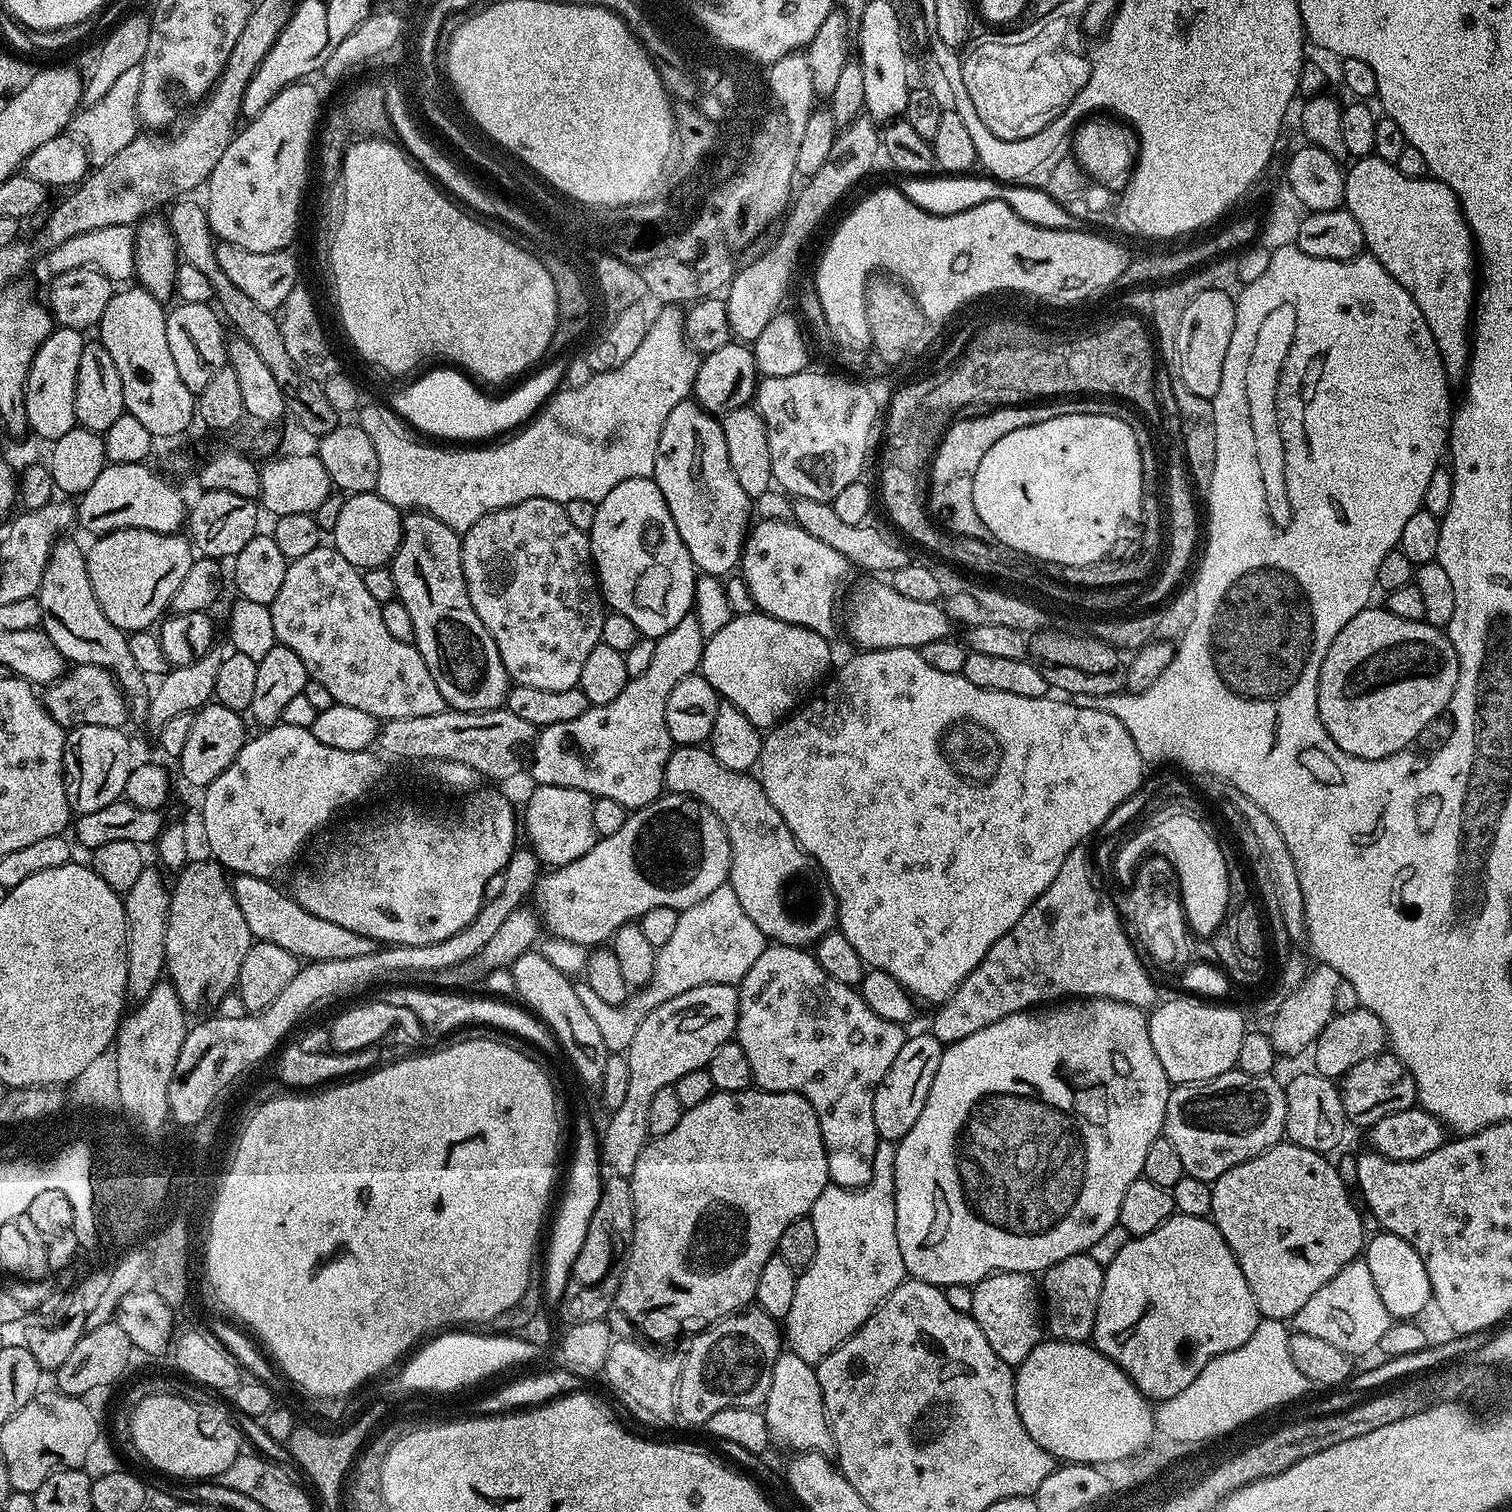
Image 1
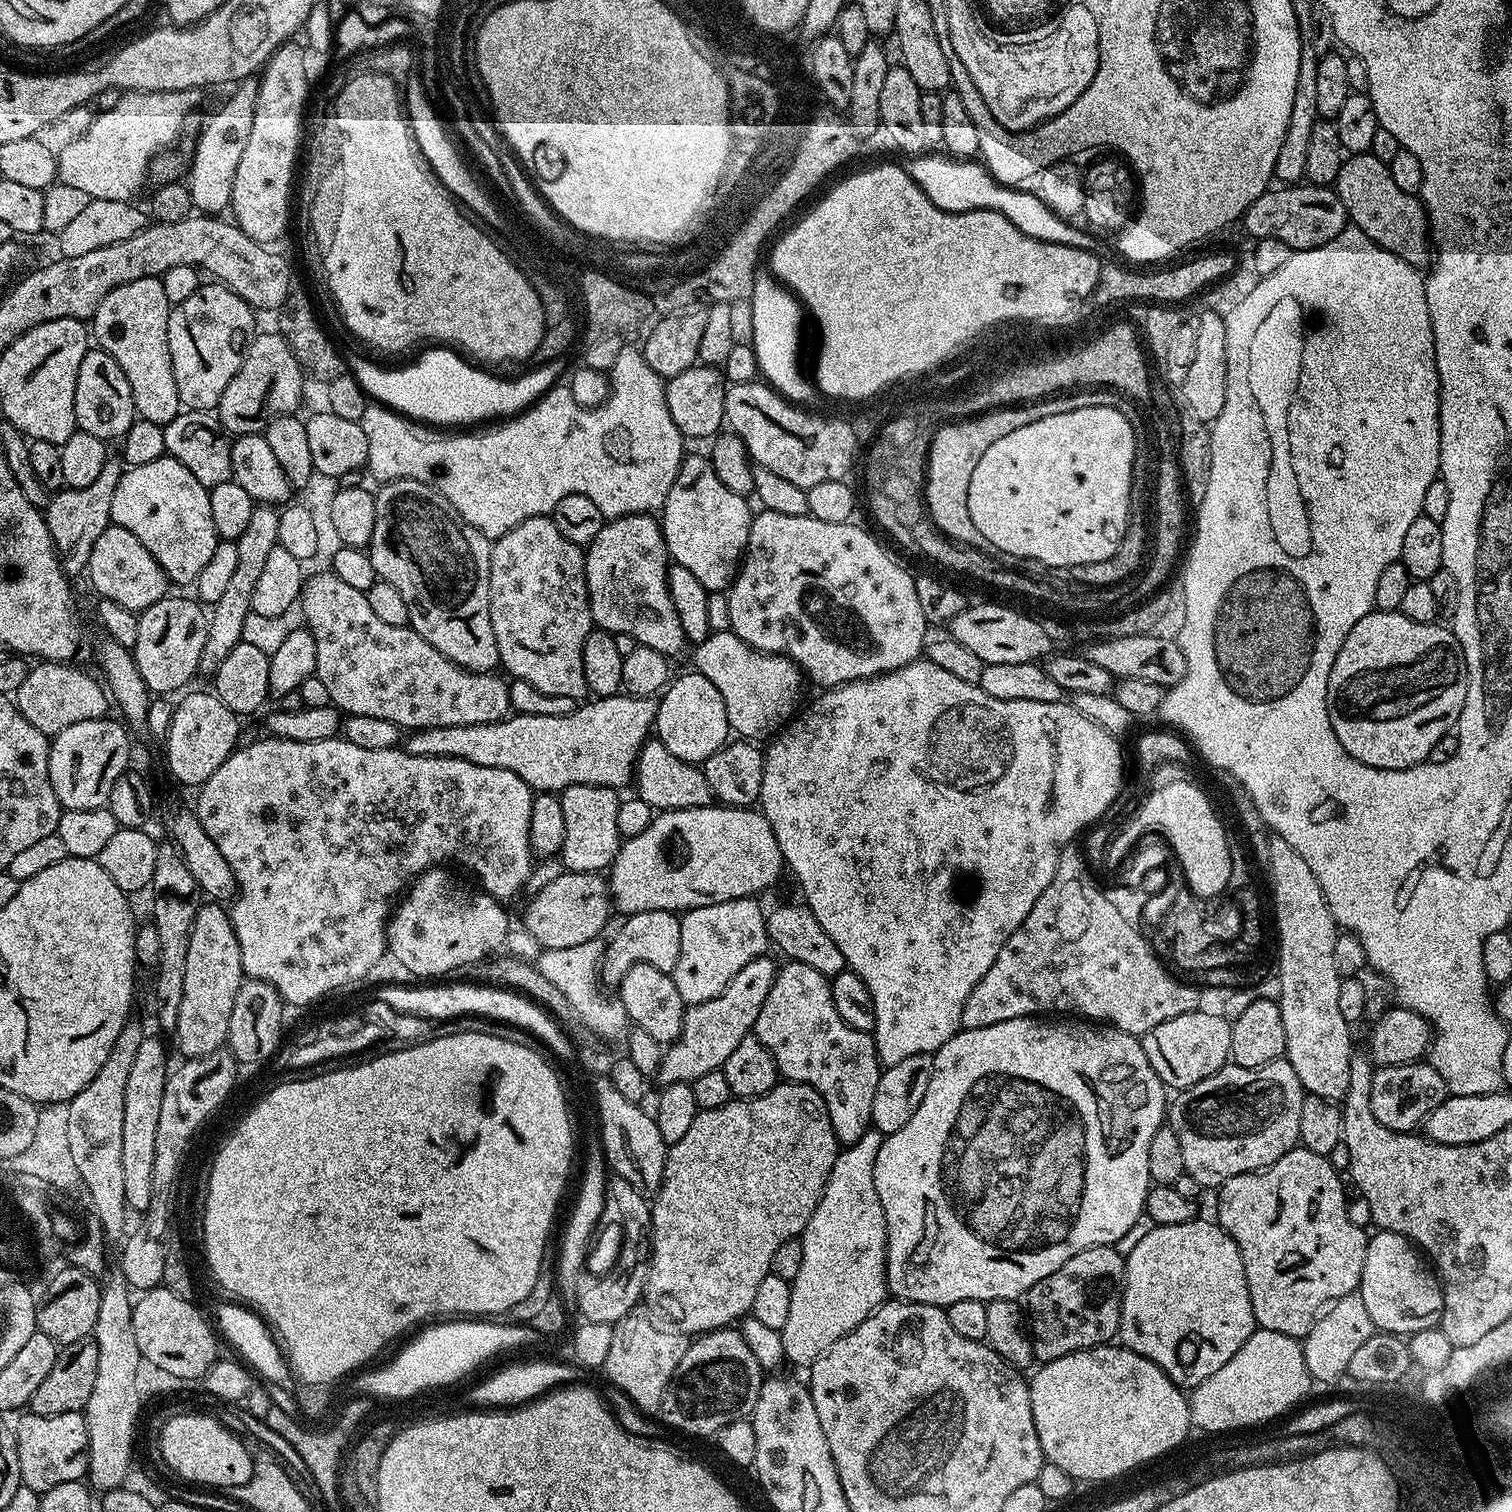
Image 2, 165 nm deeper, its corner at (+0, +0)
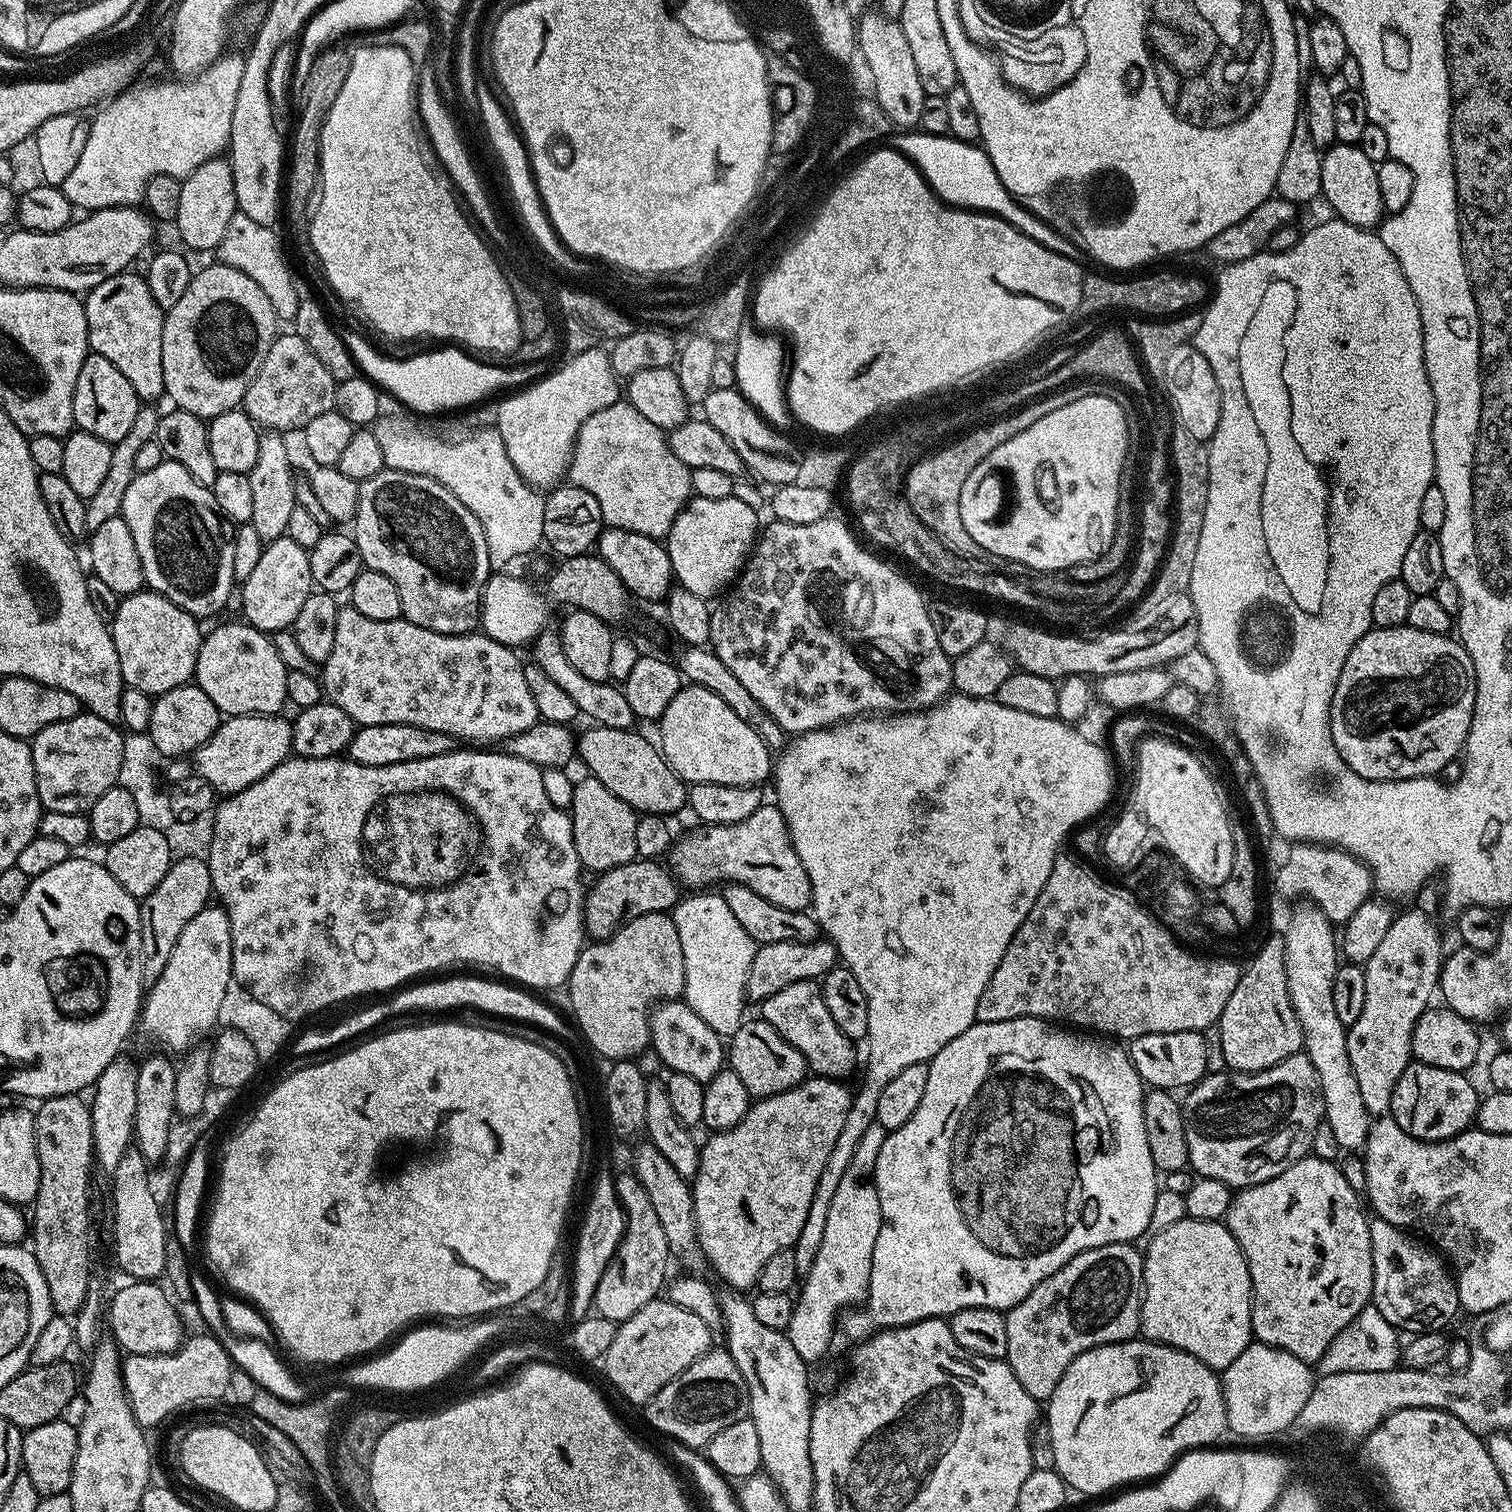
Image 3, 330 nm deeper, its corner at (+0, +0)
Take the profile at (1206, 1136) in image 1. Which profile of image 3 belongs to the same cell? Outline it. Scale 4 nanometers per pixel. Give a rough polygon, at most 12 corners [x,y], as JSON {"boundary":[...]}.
{"boundary":[[1303,1050],[1208,1072],[1183,1097],[1191,1171],[1233,1190],[1312,1151]]}

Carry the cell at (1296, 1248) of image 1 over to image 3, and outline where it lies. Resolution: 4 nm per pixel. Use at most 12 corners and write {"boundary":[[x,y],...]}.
{"boundary":[[1307,1155],[1233,1195],[1252,1335],[1315,1365],[1374,1282],[1369,1217]]}

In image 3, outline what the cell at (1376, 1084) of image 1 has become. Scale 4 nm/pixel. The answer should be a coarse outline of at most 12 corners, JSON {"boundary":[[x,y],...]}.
{"boundary":[[1409,1062],[1392,1117],[1419,1140],[1469,1131],[1481,1093],[1463,1072]]}

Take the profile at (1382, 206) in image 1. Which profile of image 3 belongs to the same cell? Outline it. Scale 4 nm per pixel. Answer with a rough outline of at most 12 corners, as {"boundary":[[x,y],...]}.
{"boundary":[[1357,145],[1323,153],[1320,191],[1347,224],[1385,215],[1376,165]]}

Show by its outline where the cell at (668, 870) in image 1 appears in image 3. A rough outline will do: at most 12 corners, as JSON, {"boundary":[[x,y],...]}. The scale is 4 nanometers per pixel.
{"boundary":[[780,809],[696,826],[673,843],[688,890],[750,886],[782,910],[812,903]]}

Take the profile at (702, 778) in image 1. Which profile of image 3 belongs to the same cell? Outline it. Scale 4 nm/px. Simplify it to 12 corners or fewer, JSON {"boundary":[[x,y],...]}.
{"boundary":[[588,726],[578,760],[637,813],[671,817],[684,780],[636,730]]}

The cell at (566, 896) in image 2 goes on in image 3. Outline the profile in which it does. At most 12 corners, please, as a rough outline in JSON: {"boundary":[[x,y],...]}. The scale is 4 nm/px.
{"boundary":[[659,859],[595,877],[584,927],[605,940],[642,914],[671,913],[682,885]]}

